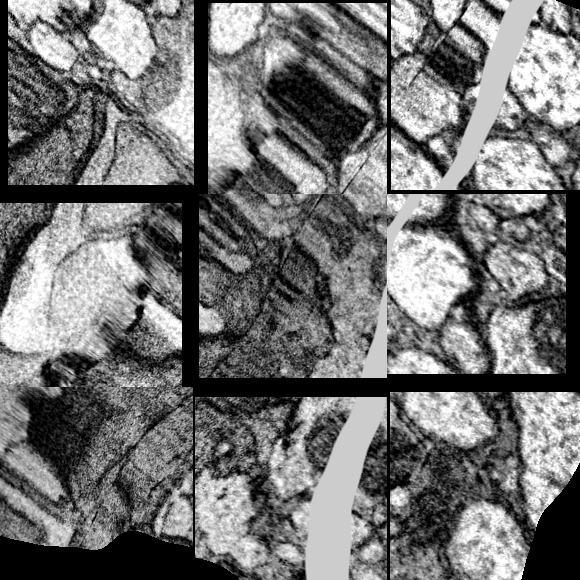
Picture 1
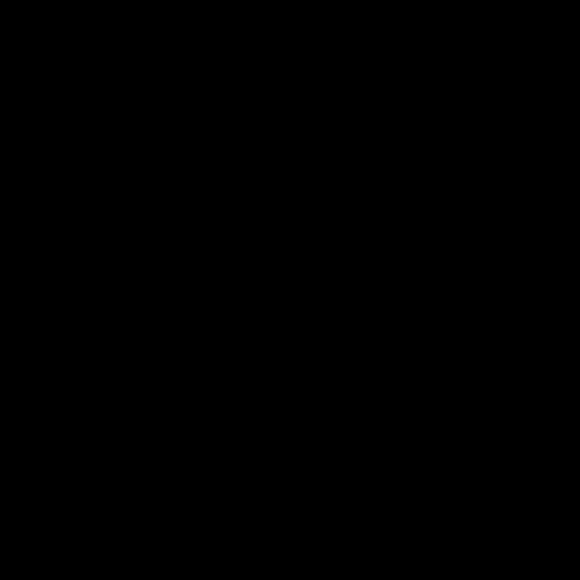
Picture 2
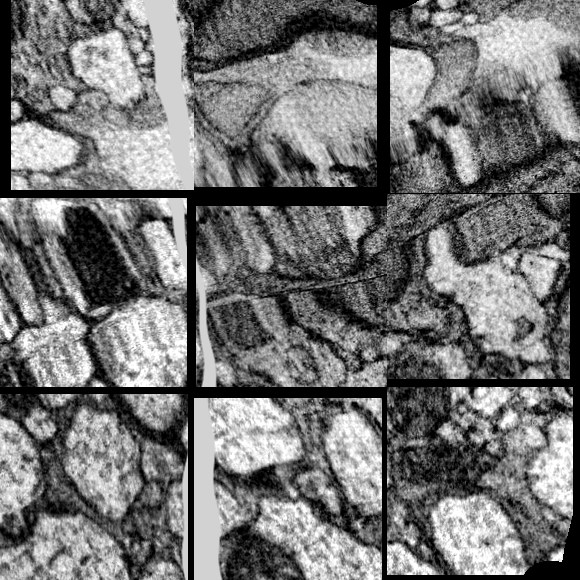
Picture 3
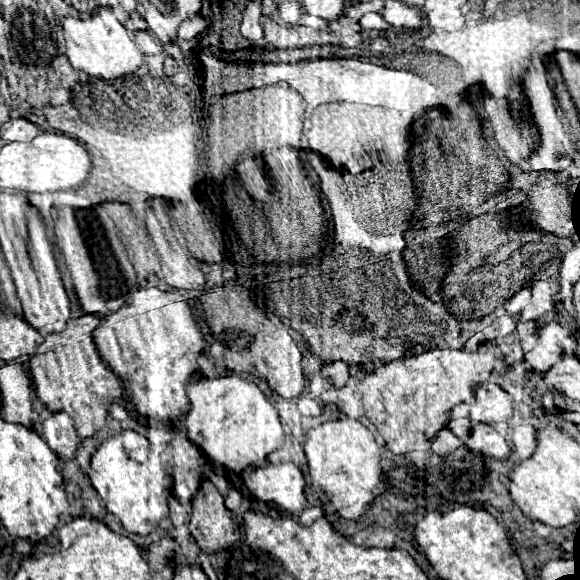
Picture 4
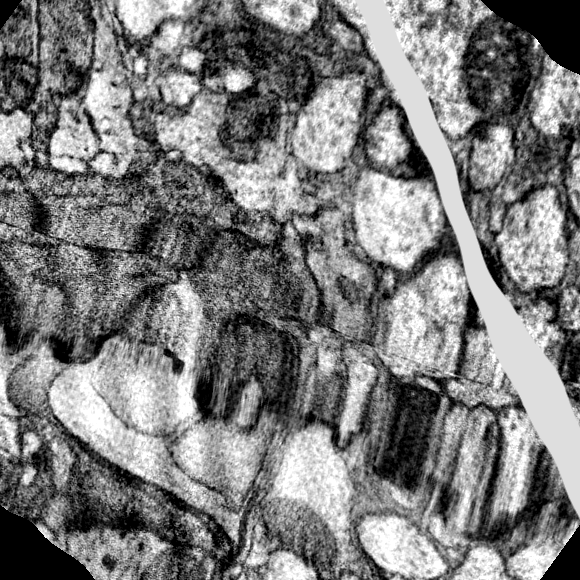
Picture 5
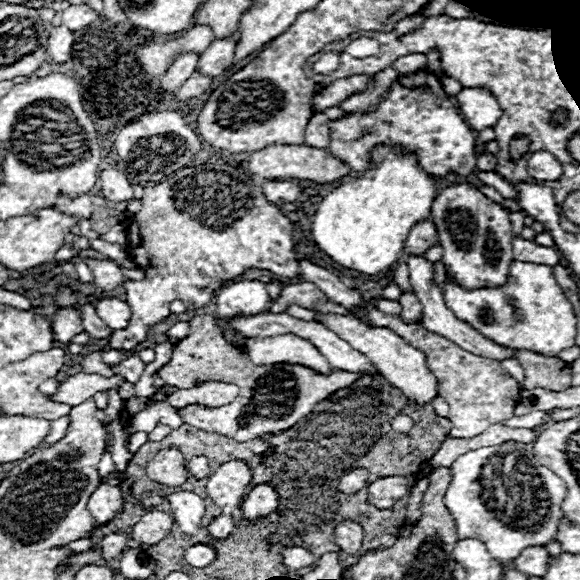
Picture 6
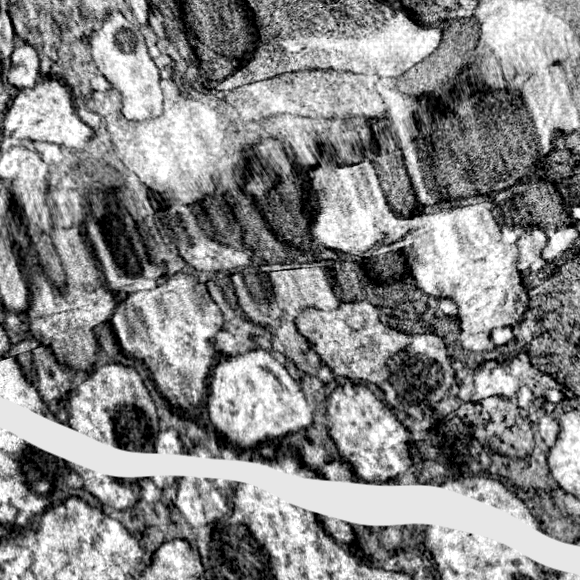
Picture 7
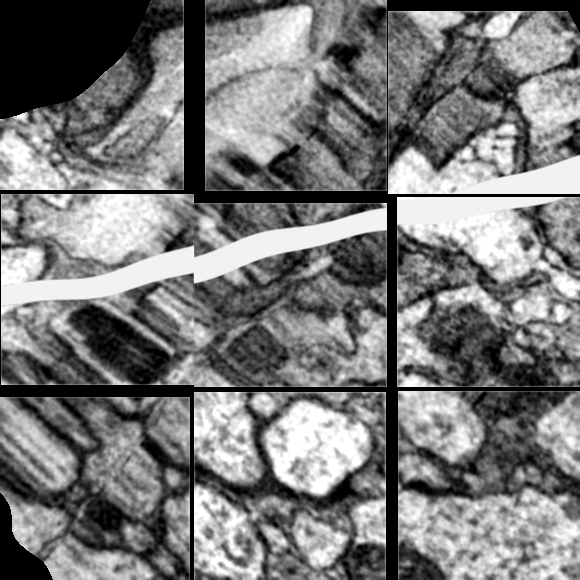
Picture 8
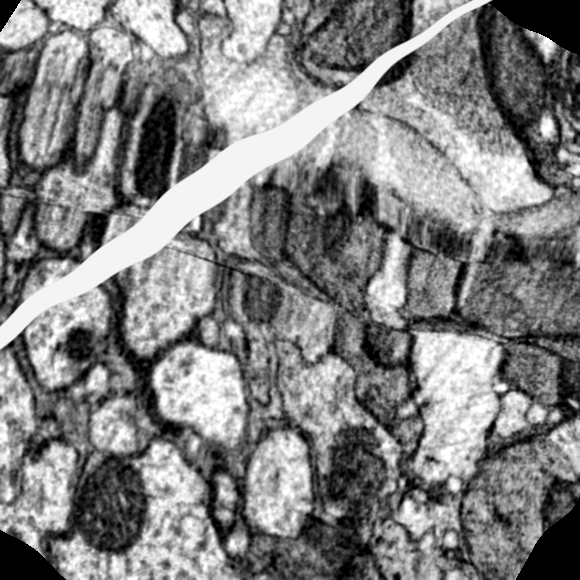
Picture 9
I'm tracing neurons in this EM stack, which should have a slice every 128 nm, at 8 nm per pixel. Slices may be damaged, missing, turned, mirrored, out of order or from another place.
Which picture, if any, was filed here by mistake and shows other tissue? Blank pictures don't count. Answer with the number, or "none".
6

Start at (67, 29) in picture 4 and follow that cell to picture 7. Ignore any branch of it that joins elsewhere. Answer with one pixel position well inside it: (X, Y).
(120, 55)

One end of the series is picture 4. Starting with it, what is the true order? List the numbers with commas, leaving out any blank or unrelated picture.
4, 5, 1, 3, 8, 9, 7

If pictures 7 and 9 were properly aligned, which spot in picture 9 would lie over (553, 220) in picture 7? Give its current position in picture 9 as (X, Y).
(548, 391)

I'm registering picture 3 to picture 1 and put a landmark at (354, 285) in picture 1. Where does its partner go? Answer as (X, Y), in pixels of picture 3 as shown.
(282, 367)

